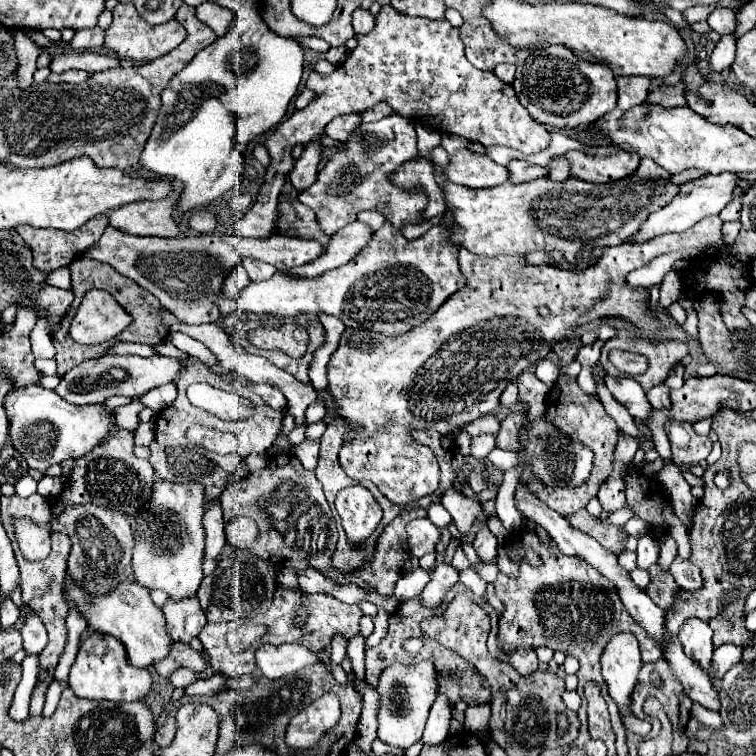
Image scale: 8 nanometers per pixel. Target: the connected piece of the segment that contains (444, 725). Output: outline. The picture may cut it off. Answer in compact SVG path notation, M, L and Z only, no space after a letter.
M439 694L437 700L431 706L425 732L423 732L423 744L441 744L449 736L449 720L451 720L451 706L449 700Z

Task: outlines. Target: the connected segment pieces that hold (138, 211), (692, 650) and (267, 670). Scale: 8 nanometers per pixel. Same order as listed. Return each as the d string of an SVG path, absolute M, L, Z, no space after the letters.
M173 190L169 198L165 200L155 200L155 202L135 202L135 204L125 204L121 208L113 208L113 212L105 212L109 218L109 224L113 228L119 228L121 232L127 234L151 234L151 236L177 236L179 228L171 218L175 198L179 194Z
M691 618L687 620L681 630L679 630L679 640L683 644L683 650L685 654L695 660L701 670L705 670L705 674L711 678L711 682L717 686L717 682L721 680L715 670L713 670L713 630L709 628L707 622L703 620L697 620L697 618Z
M263 644L257 650L257 668L261 670L263 676L271 680L277 680L285 674L297 672L317 662L319 662L317 654L313 654L309 648L301 644L281 644L281 646Z

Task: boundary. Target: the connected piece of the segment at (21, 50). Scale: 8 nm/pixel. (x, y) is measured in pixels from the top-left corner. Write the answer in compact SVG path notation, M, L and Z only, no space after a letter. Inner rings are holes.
M21 29L14 31L14 40L15 52L20 63L17 71L19 76L18 87L25 90L33 83L33 74L37 70L37 58L42 50Z

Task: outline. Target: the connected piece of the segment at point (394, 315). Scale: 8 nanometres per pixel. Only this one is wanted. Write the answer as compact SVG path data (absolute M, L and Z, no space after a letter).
M385 222L345 266L329 270L313 280L297 280L285 272L277 272L265 282L251 282L237 300L219 294L215 302L223 316L239 306L257 316L285 318L299 314L329 314L353 330L401 336L425 322L451 294L463 288L465 278L457 264L457 250L457 244L445 244L445 228L441 228L441 224L431 226L431 230L417 240L407 240Z

